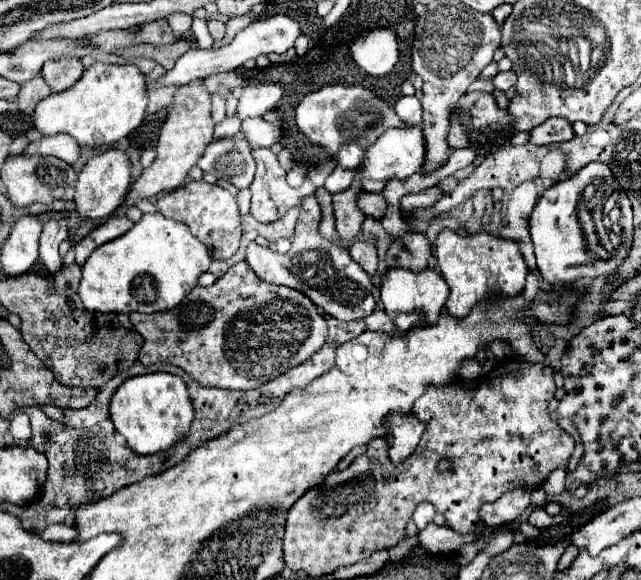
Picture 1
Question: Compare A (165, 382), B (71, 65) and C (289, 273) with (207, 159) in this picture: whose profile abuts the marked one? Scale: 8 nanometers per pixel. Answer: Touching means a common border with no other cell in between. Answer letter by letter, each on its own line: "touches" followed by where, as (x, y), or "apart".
A: apart
B: apart
C: apart

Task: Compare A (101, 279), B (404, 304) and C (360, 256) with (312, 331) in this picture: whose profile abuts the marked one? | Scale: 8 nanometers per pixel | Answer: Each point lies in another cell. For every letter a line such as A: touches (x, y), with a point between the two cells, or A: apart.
A: touches (165, 309)
B: apart
C: apart

